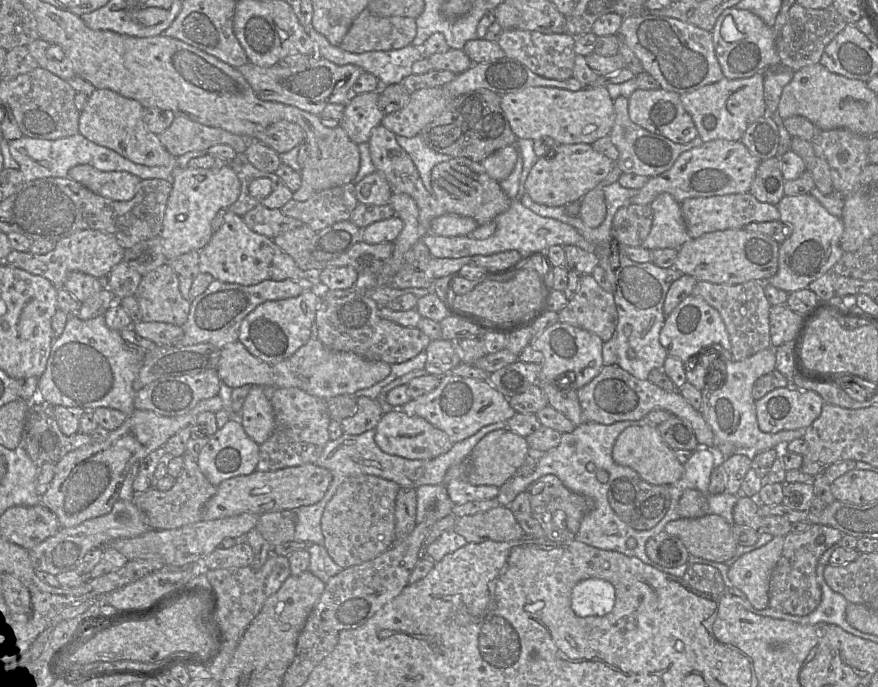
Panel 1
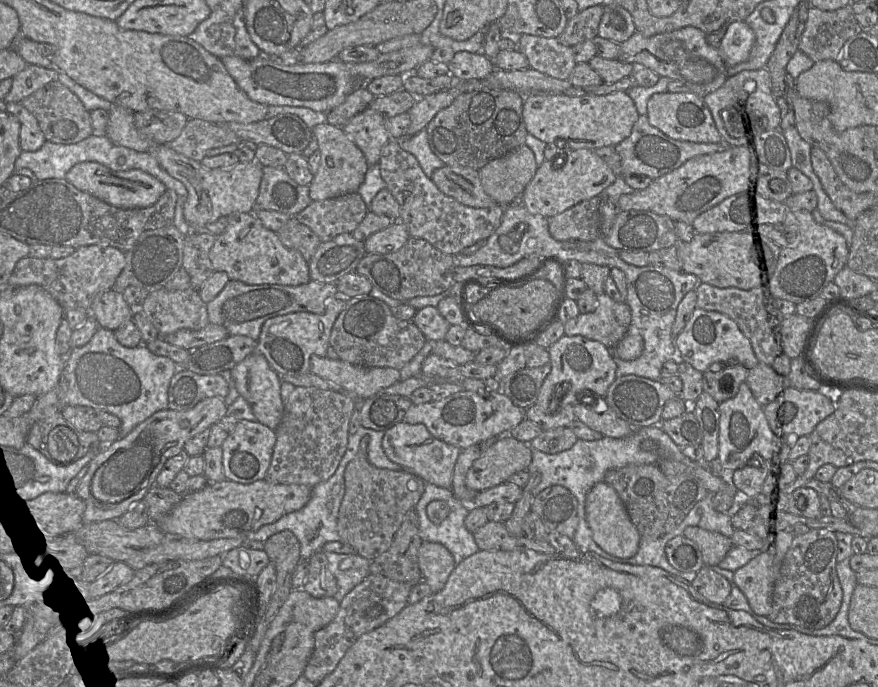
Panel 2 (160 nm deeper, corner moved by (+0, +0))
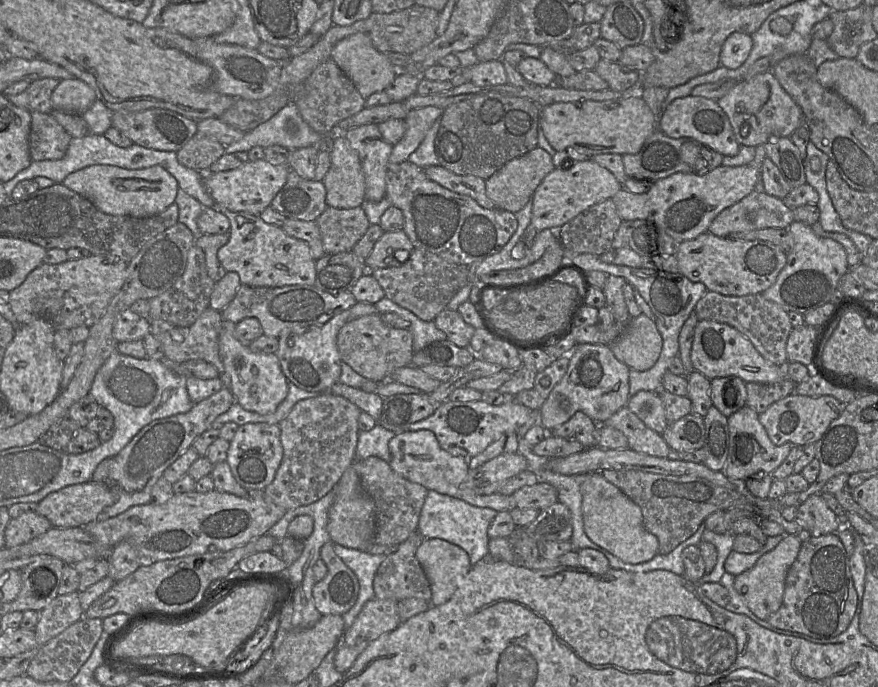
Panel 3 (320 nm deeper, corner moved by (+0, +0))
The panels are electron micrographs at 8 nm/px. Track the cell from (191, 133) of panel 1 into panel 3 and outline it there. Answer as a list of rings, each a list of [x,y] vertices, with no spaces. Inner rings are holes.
[[[195,134],[176,152],[177,160],[187,168],[209,172],[211,164],[225,153],[226,146],[204,135]]]

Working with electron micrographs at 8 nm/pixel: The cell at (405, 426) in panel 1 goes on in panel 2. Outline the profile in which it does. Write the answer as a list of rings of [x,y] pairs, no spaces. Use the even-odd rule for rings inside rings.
[[[397,423],[384,432],[382,447],[387,457],[403,470],[422,478],[426,483],[451,489],[454,466],[461,449],[434,437],[424,424]]]

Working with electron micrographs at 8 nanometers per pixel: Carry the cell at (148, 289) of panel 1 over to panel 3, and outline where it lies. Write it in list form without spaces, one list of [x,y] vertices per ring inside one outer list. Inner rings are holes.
[[[209,307],[189,327],[174,326],[159,319],[151,320],[150,332],[161,342],[165,357],[168,359],[178,363],[189,360],[204,360],[212,364],[221,375],[226,372],[219,355],[219,335],[223,320],[220,312]]]

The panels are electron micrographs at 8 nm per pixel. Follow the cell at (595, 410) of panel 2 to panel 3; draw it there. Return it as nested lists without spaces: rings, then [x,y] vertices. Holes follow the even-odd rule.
[[[623,407],[615,414],[613,414],[604,423],[599,425],[605,425],[613,427],[621,431],[628,440],[628,449],[635,452],[644,453],[651,456],[656,456],[660,458],[673,458],[674,453],[668,444],[663,439],[662,435],[648,428],[633,412],[631,412],[627,407]]]

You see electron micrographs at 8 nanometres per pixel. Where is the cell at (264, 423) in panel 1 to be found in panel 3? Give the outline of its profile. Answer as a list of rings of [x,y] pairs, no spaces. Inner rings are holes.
[[[222,320],[219,335],[219,355],[224,365],[224,371],[230,376],[230,390],[245,410],[260,415],[273,413],[288,393],[288,386],[281,370],[279,359],[274,353],[253,352],[247,344],[241,343],[235,337],[236,324]]]

